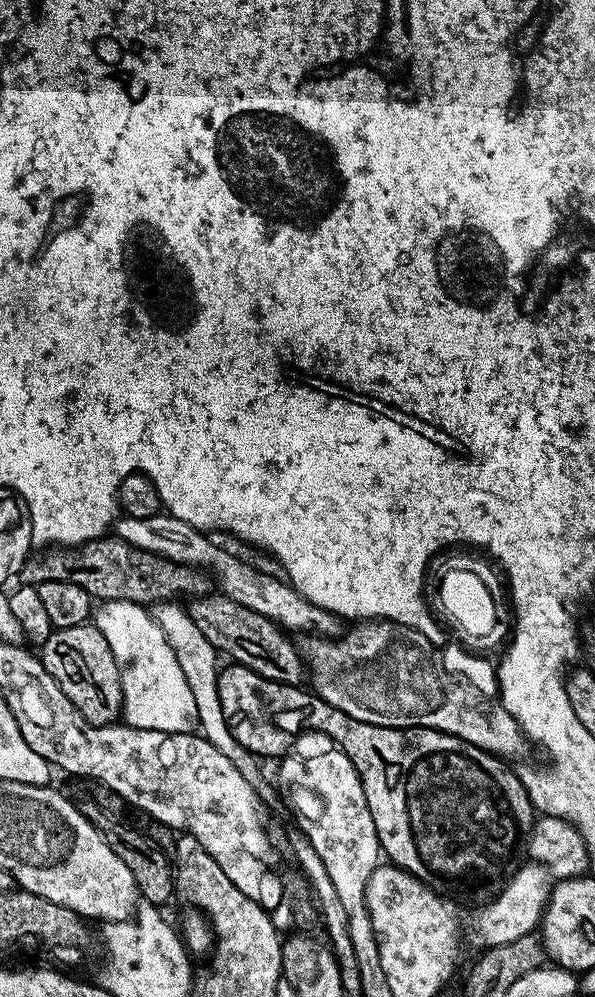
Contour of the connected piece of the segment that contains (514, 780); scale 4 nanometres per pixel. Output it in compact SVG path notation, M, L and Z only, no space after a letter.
M235 662L229 663L227 666L229 668L226 668L226 666L220 668L218 698L222 698L222 718L226 718L226 726L230 730L230 734L234 734L236 741L245 750L260 758L280 755L280 757L283 757L285 755L283 752L299 738L300 732L306 731L307 728L312 732L321 732L322 735L329 736L336 743L333 745L339 751L347 754L354 766L354 770L360 775L360 781L366 794L366 806L370 806L370 818L374 818L374 826L380 839L383 855L397 868L406 870L411 876L417 876L419 880L425 882L441 880L444 884L480 884L483 880L496 880L500 875L502 875L501 877L505 875L504 867L515 858L516 851L519 848L521 851L526 838L532 832L534 809L528 797L528 791L525 790L519 775L515 771L512 773L508 769L511 767L501 757L492 756L462 738L439 732L433 728L383 728L382 726L374 726L370 722L358 722L358 718L350 718L350 714L330 706L319 696L305 690L303 687L294 684L279 684L270 678L262 678L262 674L254 674L254 670Z

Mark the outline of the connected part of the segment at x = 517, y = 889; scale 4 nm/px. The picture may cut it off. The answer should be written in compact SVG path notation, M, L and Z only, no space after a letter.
M535 862L525 863L525 868L520 868L512 877L507 877L508 885L489 902L485 908L480 908L476 912L476 917L472 920L472 940L484 948L502 946L506 942L514 942L514 938L531 936L537 931L538 925L543 917L545 908L548 907L548 894L550 891L550 877L548 869Z

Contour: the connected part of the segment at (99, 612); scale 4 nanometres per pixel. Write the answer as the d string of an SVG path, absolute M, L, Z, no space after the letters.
M106 600L95 605L94 623L106 638L106 642L110 642L114 662L120 671L124 703L123 723L129 728L192 732L198 725L198 706L194 706L194 693L186 682L186 674L182 674L182 666L178 666L178 658L174 658L174 650L170 650L170 642L166 642L162 630L156 624L153 613L145 605L135 604L129 600Z

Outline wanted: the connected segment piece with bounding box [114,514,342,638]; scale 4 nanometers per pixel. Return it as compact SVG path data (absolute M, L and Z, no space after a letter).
M161 514L154 518L130 518L124 516L117 519L114 525L115 535L125 540L130 546L138 550L146 550L155 556L161 556L167 560L173 560L176 564L185 564L191 568L205 569L212 577L215 587L223 595L230 597L234 602L242 606L250 606L258 614L270 618L274 623L289 633L311 634L325 638L336 638L341 635L341 617L333 612L322 610L322 606L314 606L298 590L288 583L287 579L279 575L271 576L244 560L239 560L232 552L224 548L216 548L211 535L205 534L200 529L182 522L178 518L167 514Z

